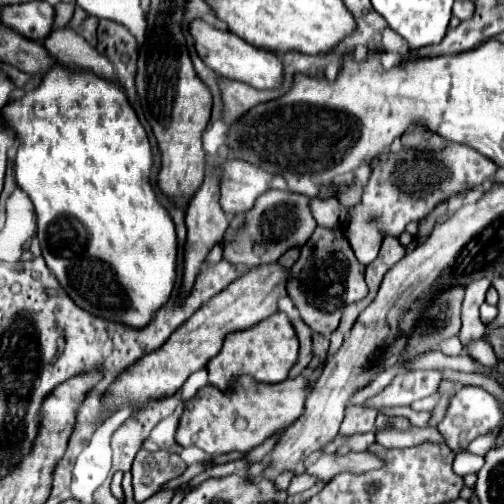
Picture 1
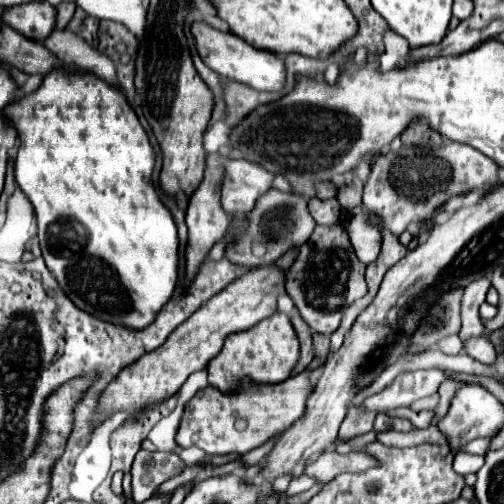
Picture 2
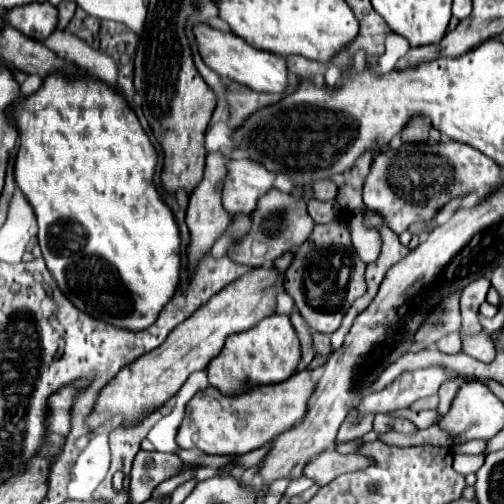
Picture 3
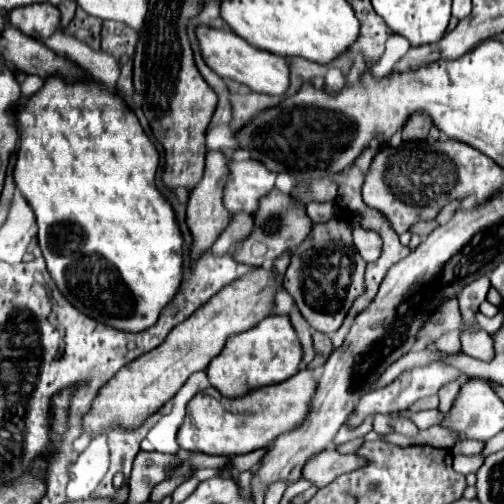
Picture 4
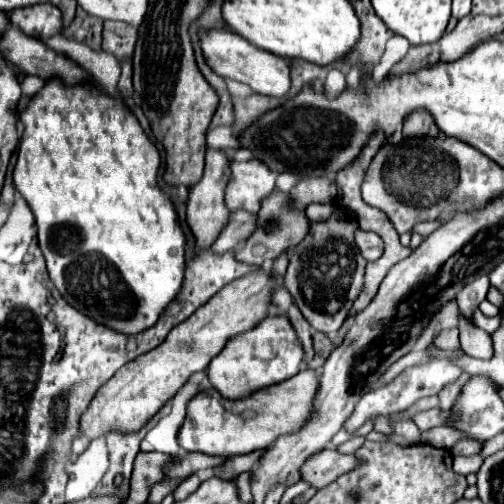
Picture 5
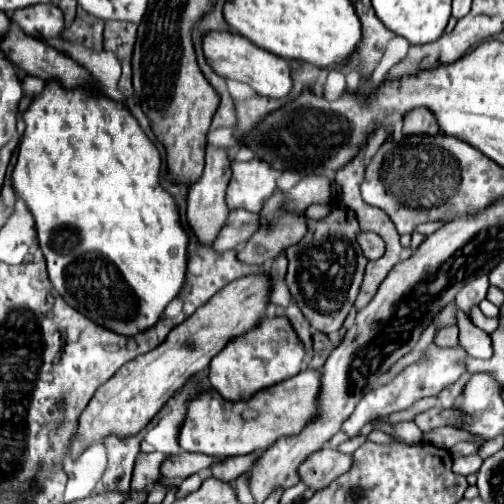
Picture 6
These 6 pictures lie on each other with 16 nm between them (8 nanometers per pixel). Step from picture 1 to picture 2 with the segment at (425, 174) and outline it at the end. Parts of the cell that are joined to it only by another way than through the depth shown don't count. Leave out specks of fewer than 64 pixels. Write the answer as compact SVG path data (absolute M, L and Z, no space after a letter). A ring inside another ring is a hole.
M444 142L442 146L404 146L398 154L376 156L364 184L362 206L354 208L346 220L356 256L364 264L370 264L380 254L380 228L366 224L370 214L380 216L382 226L400 236L410 222L432 218L432 214L450 198L468 192L480 192L480 196L484 196L500 186L498 170L496 162L488 160L488 156L456 142Z

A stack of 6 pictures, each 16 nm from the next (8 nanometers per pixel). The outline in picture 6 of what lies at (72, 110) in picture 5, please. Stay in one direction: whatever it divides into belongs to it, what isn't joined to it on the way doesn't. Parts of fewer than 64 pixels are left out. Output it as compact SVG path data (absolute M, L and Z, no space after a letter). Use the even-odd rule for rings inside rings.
M46 84L44 92L36 96L30 104L30 108L22 114L26 122L26 130L18 148L18 162L12 172L12 188L18 192L18 196L24 200L26 208L32 210L36 228L38 228L38 240L40 248L44 252L46 264L48 264L48 276L54 286L54 290L64 298L66 304L76 308L80 314L88 316L92 322L122 334L122 336L134 336L138 332L146 332L152 328L164 308L168 306L170 300L174 300L180 294L180 280L186 280L186 270L188 270L188 244L190 244L190 234L184 230L180 224L180 208L178 202L160 186L160 166L162 158L158 148L148 140L148 136L142 132L140 124L136 118L128 112L126 106L106 98L98 96L96 92L88 90L64 90L60 84Z

